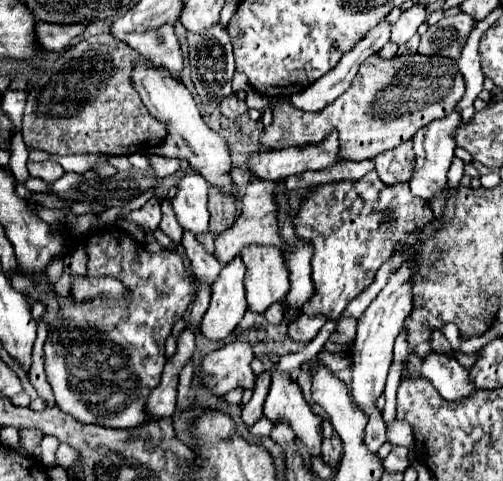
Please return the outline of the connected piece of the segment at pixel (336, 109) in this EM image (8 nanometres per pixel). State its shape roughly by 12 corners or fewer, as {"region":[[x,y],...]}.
{"region":[[369,56],[321,112],[281,98],[259,142],[337,130],[339,160],[373,160],[449,114],[455,60]]}

